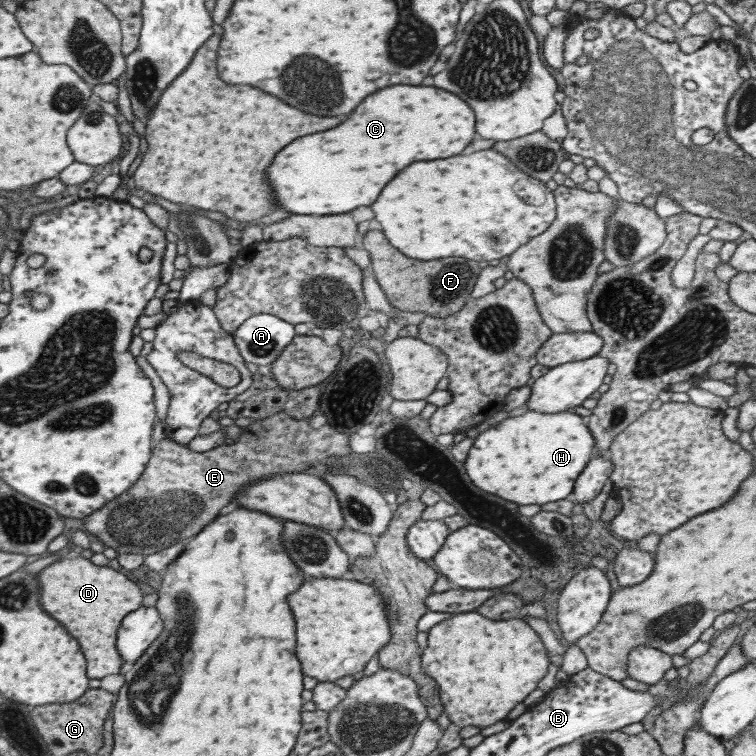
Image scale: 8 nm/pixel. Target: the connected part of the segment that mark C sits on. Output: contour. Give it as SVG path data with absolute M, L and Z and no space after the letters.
M387 86L383 90L377 90L373 96L367 96L349 116L345 122L341 122L339 126L331 128L331 130L325 130L325 132L319 132L319 134L307 134L303 138L295 138L295 142L291 142L287 148L279 150L279 154L275 156L275 162L271 162L271 166L267 168L267 178L269 178L269 184L273 186L273 194L275 194L275 200L277 204L281 206L281 209L285 212L291 212L291 215L309 214L309 215L330 215L341 214L341 212L349 212L357 206L369 206L375 202L375 198L379 196L381 188L399 172L403 170L407 164L411 162L417 162L417 160L437 160L437 158L449 158L449 156L457 156L461 154L461 150L471 142L471 136L473 136L473 126L475 126L475 118L473 118L473 112L471 108L461 100L457 98L455 94L449 94L445 90L437 90L433 86Z

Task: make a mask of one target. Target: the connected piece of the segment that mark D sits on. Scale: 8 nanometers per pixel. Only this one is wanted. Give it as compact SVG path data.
M80 555L59 558L41 569L36 580L38 605L79 642L87 660L87 678L100 679L107 674L117 674L123 662L115 648L116 630L126 614L142 606L138 582L117 567L96 566Z

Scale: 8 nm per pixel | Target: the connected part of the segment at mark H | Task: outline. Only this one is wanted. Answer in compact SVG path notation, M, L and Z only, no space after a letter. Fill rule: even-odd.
M524 409L510 413L474 438L462 464L479 490L519 506L541 506L563 500L573 490L577 474L585 469L593 454L594 440L585 419L572 410L543 414Z

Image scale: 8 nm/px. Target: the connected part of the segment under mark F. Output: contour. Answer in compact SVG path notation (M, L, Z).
M369 230L360 236L358 245L366 250L374 279L388 303L401 311L425 312L433 318L445 318L456 313L468 300L480 268L473 260L450 257L417 261L393 250L379 230Z

